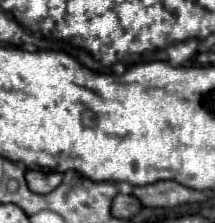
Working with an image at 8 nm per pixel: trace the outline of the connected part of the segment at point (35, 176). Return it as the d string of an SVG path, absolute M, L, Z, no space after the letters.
M26 171L26 183L34 193L50 193L62 181L62 175L56 171Z

